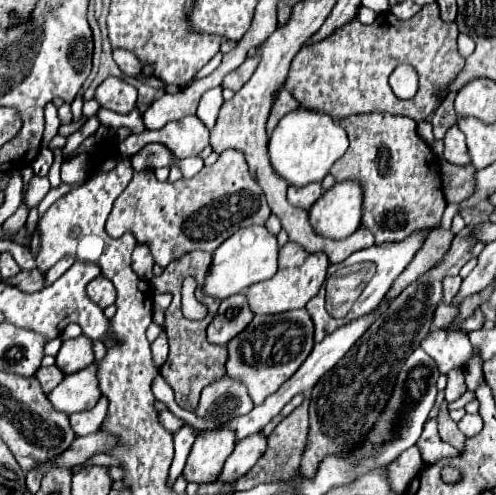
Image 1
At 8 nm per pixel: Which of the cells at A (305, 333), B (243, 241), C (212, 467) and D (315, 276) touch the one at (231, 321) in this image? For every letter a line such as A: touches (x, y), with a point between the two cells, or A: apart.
A: touches (242, 331)
B: touches (230, 296)
C: apart
D: touches (248, 303)

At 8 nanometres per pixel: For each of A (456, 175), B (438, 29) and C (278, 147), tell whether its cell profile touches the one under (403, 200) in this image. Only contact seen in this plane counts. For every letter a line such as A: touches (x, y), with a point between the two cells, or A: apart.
A: touches (441, 182)
B: touches (381, 112)
C: touches (347, 141)

